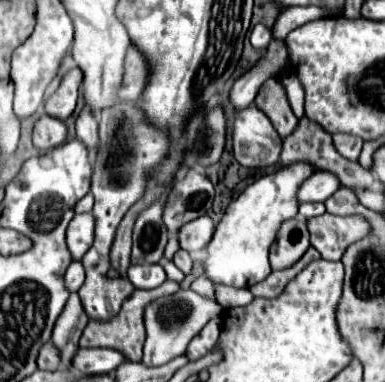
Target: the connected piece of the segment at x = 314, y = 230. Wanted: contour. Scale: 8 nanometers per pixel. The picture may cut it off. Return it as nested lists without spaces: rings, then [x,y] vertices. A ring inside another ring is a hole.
[[[323,214],[307,222],[311,232],[311,246],[319,250],[325,260],[339,260],[349,244],[361,240],[369,232],[369,224],[361,216]]]

